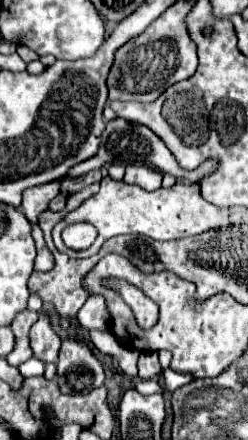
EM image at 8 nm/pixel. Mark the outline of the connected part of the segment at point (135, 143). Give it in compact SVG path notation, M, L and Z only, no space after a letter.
M116 118L116 120L108 122L108 126L106 126L102 138L104 138L102 142L108 142L108 146L102 146L102 150L108 152L108 158L106 158L104 154L96 154L96 158L90 158L88 162L82 162L80 166L72 166L72 170L68 172L68 176L74 176L74 178L76 178L76 176L82 176L82 174L86 174L86 172L90 172L90 170L102 168L106 162L108 162L108 164L120 162L120 164L124 164L124 166L128 166L128 164L148 164L148 166L158 168L160 172L170 172L170 174L182 176L182 178L186 178L186 180L188 180L188 176L190 176L188 170L184 172L184 170L180 170L180 166L176 166L176 160L172 158L170 150L164 146L164 142L162 142L150 128L146 128L146 126L142 126L142 124L132 124L132 122L122 120L122 118Z

